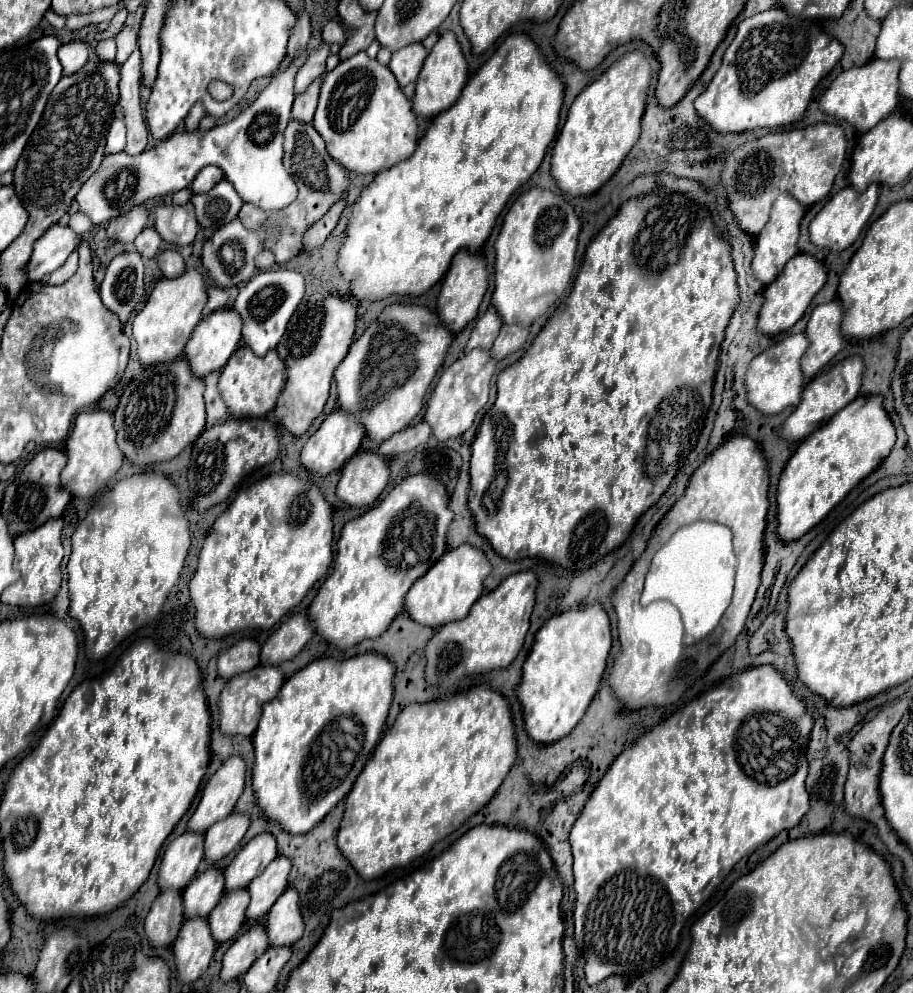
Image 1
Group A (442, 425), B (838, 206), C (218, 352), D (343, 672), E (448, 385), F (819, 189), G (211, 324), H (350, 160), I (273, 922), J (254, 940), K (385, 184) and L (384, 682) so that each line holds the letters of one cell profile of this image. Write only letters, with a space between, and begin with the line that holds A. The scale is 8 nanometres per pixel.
A E
B
C G
D L
F
H
I
J
K

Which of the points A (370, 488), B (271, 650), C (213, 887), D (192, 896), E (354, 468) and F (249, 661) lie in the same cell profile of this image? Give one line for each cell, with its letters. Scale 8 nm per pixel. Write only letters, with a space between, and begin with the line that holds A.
A E
B
C D
F

